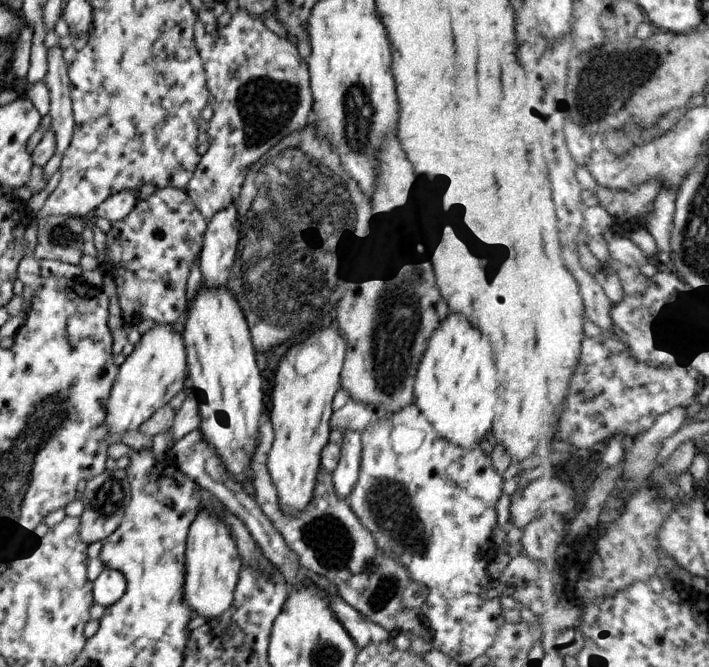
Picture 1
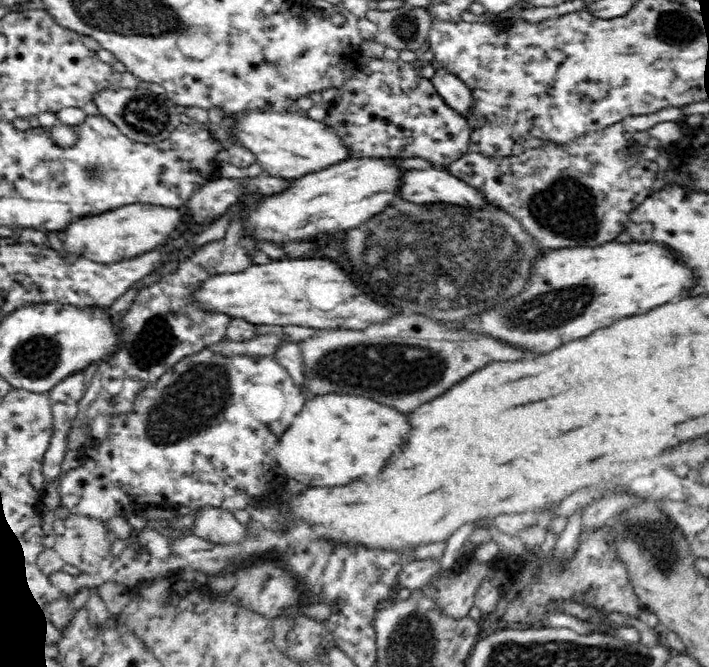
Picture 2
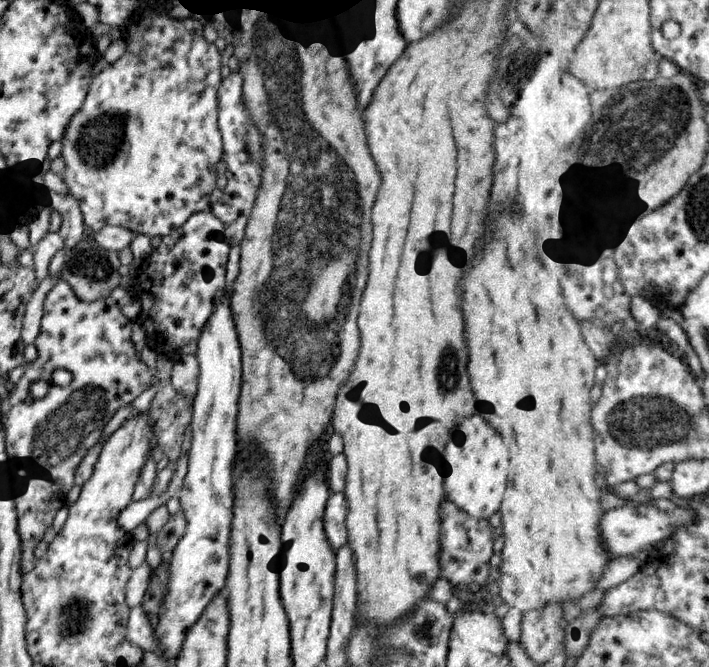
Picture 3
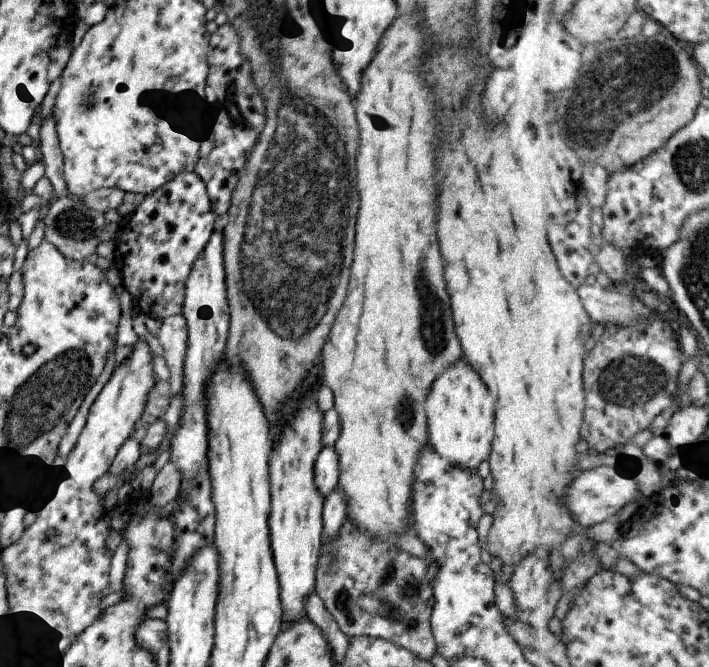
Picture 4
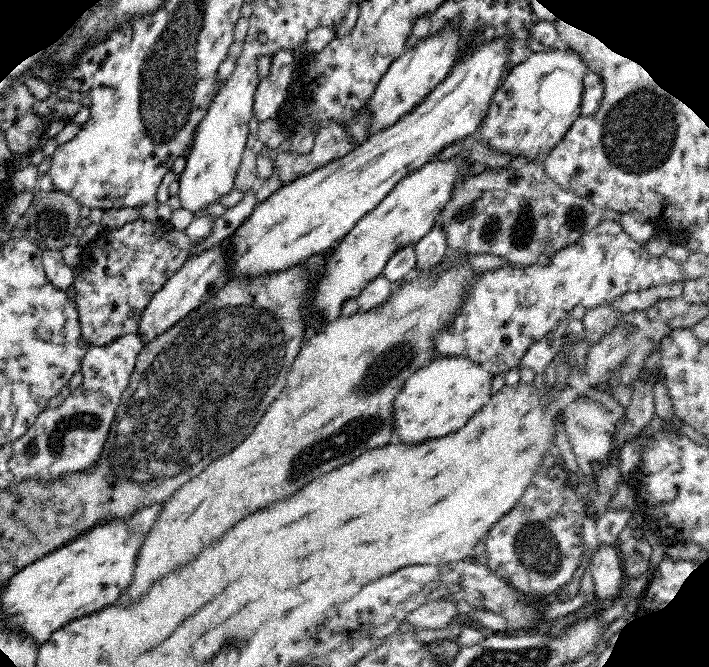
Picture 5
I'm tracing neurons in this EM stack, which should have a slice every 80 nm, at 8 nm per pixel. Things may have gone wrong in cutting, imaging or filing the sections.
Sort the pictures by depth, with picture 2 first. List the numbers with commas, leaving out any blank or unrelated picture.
2, 1, 5, 4, 3

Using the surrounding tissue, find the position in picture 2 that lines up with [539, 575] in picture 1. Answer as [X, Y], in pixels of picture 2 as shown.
[153, 558]

